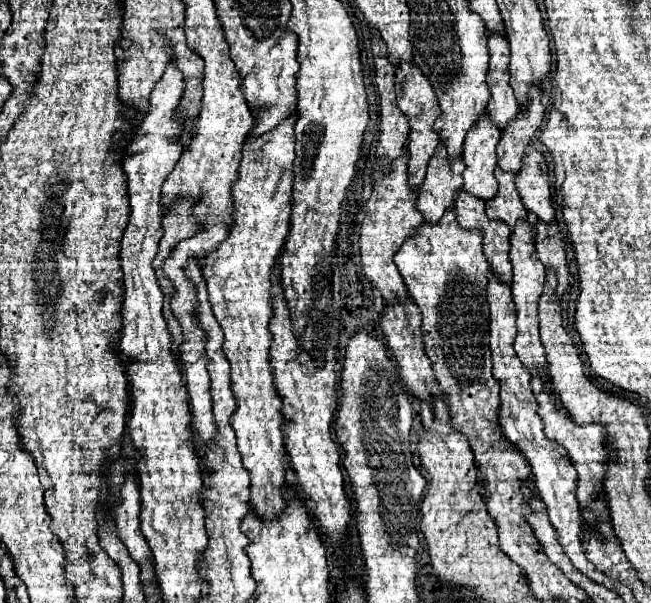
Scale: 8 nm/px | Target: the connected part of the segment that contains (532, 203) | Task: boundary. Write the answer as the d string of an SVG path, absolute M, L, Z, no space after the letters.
M534 145L526 147L526 155L522 157L522 167L516 173L516 189L526 209L536 213L538 219L546 223L554 219L552 193L548 183L548 163Z

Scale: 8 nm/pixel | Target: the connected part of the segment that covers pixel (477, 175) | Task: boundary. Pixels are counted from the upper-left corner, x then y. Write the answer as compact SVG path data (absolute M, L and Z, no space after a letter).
M488 113L476 121L464 141L464 189L484 201L494 197L498 183L494 177L496 169L496 145L500 141L500 127L492 123Z

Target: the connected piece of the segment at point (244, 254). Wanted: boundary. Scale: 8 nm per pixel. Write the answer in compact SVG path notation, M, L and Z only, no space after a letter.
M296 113L286 117L278 127L260 137L248 137L244 155L238 167L238 179L232 185L232 225L230 235L218 245L202 263L202 275L208 285L208 301L216 321L224 331L222 351L232 369L232 391L238 409L232 417L232 429L238 437L244 467L250 473L250 505L266 521L278 517L286 507L282 489L286 485L284 471L284 437L282 425L286 423L280 409L282 401L274 389L274 373L270 369L272 335L268 323L272 317L270 307L270 269L282 249L292 213L292 161L294 153L294 123Z

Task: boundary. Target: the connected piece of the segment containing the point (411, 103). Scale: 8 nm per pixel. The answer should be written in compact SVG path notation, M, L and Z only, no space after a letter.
M402 61L402 65L396 67L396 93L398 93L398 107L402 109L402 113L406 113L408 123L410 123L410 133L408 133L408 183L410 187L420 187L424 181L424 173L426 173L426 165L432 157L432 153L436 151L436 145L440 143L438 133L434 131L434 121L440 115L438 109L438 99L436 93L430 85L430 81L424 77L424 73L420 71L420 67L416 63L408 63Z

